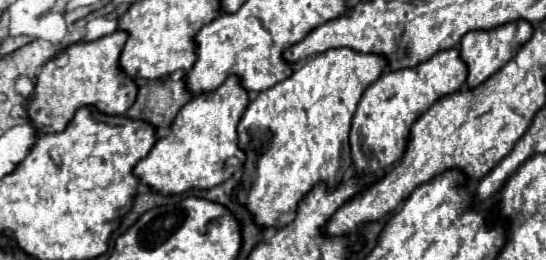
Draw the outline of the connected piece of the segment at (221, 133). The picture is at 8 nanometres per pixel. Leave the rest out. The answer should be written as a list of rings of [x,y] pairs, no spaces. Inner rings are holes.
[[[230,75],[214,91],[194,95],[176,115],[172,133],[156,141],[152,151],[142,161],[138,161],[134,167],[136,177],[162,195],[184,193],[188,189],[210,189],[224,183],[234,175],[228,159],[238,157],[242,163],[246,161],[244,151],[238,147],[236,127],[248,103],[248,91],[242,87],[238,75]]]

